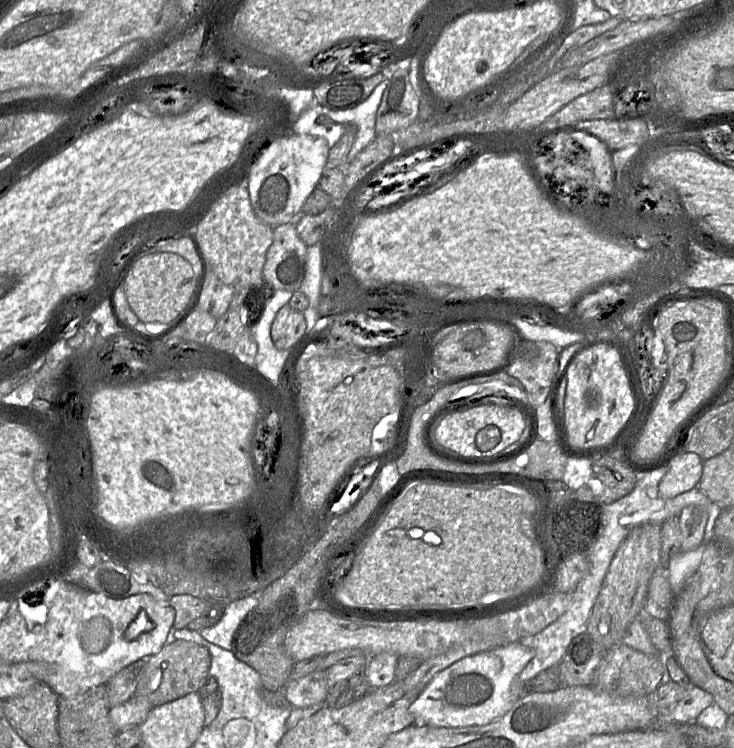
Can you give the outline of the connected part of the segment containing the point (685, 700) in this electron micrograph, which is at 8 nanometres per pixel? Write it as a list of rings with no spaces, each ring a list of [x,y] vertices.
[[[693,687],[669,710],[668,718],[675,723],[691,723],[712,704],[714,700],[710,693],[699,687]]]

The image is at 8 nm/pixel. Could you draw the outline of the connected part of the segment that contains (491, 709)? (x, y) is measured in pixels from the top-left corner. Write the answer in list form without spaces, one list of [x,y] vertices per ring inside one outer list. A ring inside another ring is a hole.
[[[516,642],[466,656],[440,671],[413,700],[409,712],[414,724],[459,728],[482,726],[503,716],[524,694],[519,675],[534,657],[529,642]]]

